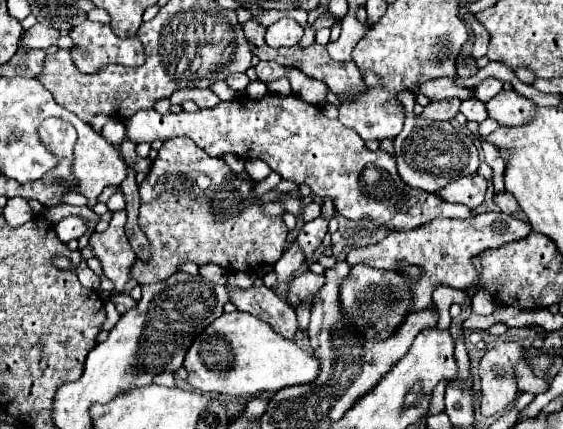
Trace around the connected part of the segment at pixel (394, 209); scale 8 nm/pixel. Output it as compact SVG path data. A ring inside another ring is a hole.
M266 94L260 100L252 98L236 98L232 102L220 102L216 108L210 110L198 110L194 114L180 112L180 114L158 114L152 110L140 110L126 122L126 134L134 144L140 142L154 142L154 140L168 140L176 136L186 136L196 142L208 156L222 158L224 154L236 154L246 160L260 158L264 160L276 174L282 176L282 180L290 180L294 184L306 184L310 190L320 198L330 198L336 206L336 212L350 218L350 220L372 220L376 226L386 226L394 230L412 230L416 226L428 224L436 218L470 218L476 216L476 210L470 210L468 206L444 202L442 198L436 198L434 194L412 190L410 186L404 186L400 182L400 176L396 174L396 162L392 154L384 150L368 150L364 140L356 134L356 130L346 128L340 120L330 120L322 114L320 106L304 102L300 96L280 96L280 94Z

